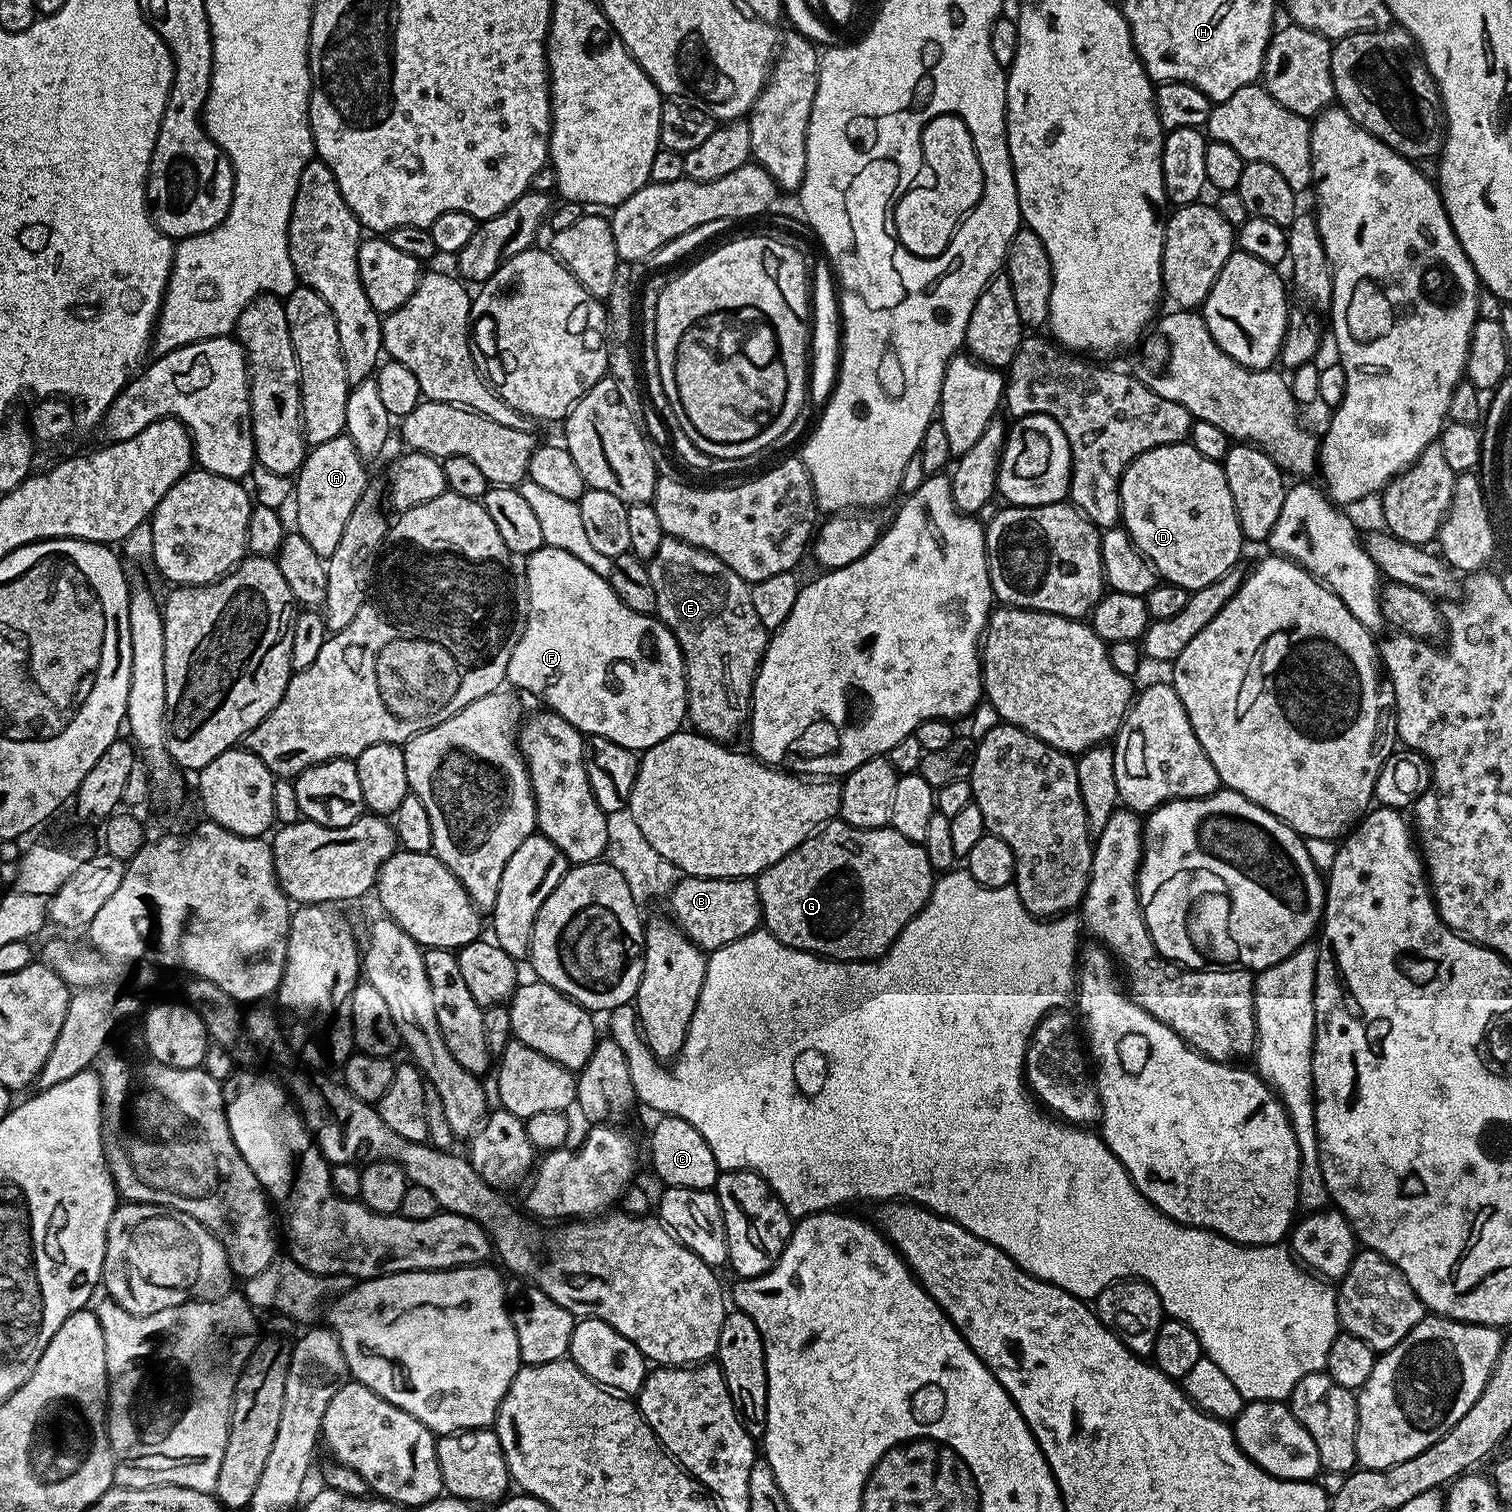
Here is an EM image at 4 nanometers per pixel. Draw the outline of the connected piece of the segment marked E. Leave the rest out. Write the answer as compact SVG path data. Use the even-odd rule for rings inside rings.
M665 538L662 546L658 546L658 552L654 554L654 558L647 561L647 565L650 582L654 586L654 594L656 595L655 615L676 635L676 641L680 643L680 649L684 655L684 677L688 687L687 719L690 721L691 727L700 735L708 736L717 742L732 742L728 740L734 739L739 734L740 727L743 724L745 727L746 721L749 719L752 706L752 683L756 680L756 671L760 669L760 660L764 657L764 651L768 649L770 639L769 629L764 628L762 622L758 622L758 613L754 610L751 587L747 580L743 580L741 576L734 574L734 570L730 570L730 566L726 566L726 562L722 562L717 556L706 550L696 548L694 545L681 540Z

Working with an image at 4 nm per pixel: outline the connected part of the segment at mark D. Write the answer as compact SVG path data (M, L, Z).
M1191 442L1163 444L1130 462L1120 479L1120 518L1136 549L1156 569L1157 577L1182 586L1189 593L1210 586L1210 582L1237 567L1240 547L1246 544L1223 467L1215 460L1202 458Z

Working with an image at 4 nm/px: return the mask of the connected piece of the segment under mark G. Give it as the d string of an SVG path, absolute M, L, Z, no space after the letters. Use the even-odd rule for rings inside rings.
M842 819L829 820L827 824L820 825L811 836L807 836L797 848L790 850L790 854L783 856L774 866L755 877L758 898L760 899L760 915L763 927L778 942L782 942L791 948L797 948L803 952L815 952L830 960L841 962L859 962L861 960L879 960L881 956L888 953L898 934L918 915L924 908L924 903L930 898L932 885L934 883L934 870L930 866L930 858L926 854L923 844L910 842L910 838L902 838L898 830L890 826L883 828L859 828L850 826Z

